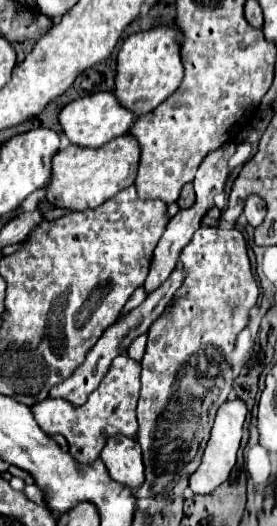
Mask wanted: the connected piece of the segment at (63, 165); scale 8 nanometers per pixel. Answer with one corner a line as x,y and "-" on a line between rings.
132,135
116,137
112,143
104,143
98,149
86,147
66,147
56,151
52,159
52,179
46,187
46,201
54,207
70,209
70,211
84,211
94,209
108,201
112,195
122,191
128,185
134,185
136,171
138,171
140,147

